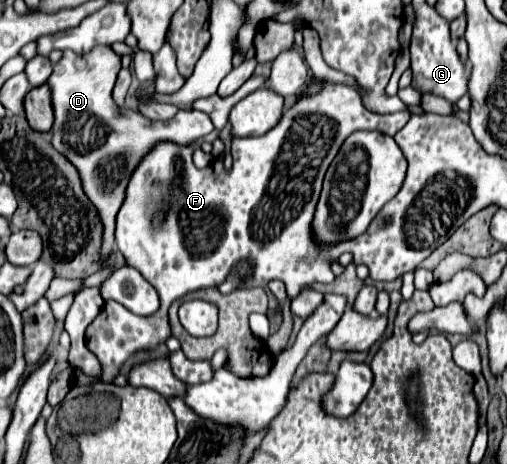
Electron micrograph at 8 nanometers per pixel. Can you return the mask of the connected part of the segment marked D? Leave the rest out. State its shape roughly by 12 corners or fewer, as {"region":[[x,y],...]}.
{"region":[[64,51],[48,79],[52,145],[104,221],[104,259],[136,161],[214,129],[202,111],[156,123],[118,109],[120,55]]}

